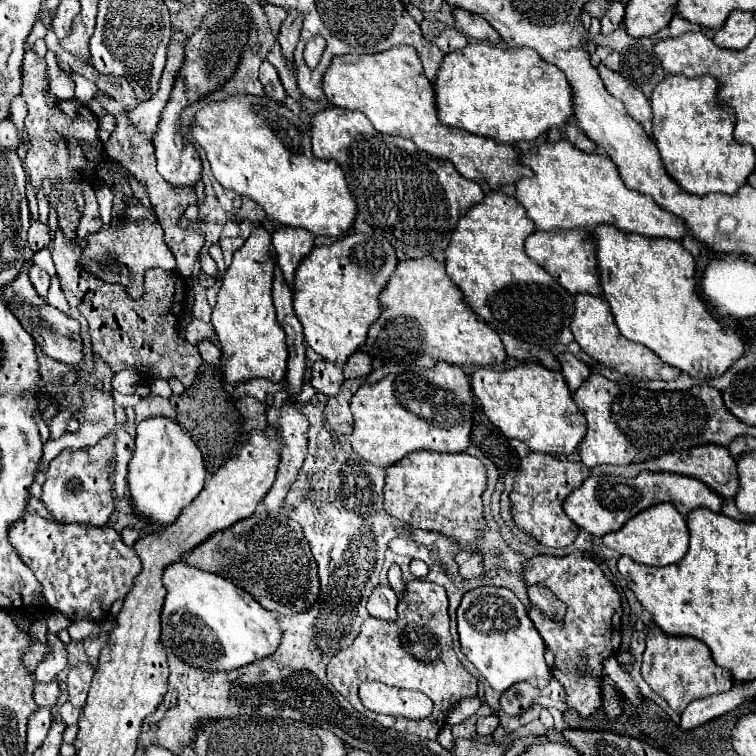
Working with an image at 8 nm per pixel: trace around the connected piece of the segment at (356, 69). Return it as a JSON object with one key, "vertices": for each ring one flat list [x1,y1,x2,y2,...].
{"vertices":[[392,46,392,50,366,56,336,56,324,74,324,92,334,106,360,110,378,132,412,140,426,154,450,160,464,178,486,180,492,190,500,190,504,184,514,184,522,176,532,176,532,170,520,162,518,148,498,144,492,138,468,134,460,128,444,126,436,118,432,82,426,78,412,46]]}

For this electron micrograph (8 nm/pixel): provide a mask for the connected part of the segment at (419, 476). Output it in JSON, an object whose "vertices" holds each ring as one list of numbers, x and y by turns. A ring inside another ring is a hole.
{"vertices":[[418,450,396,462,394,466,386,468,386,486,384,486,384,508,390,516,410,524,412,528,420,530,434,530,450,540,458,542,462,550,468,550,468,556,456,556,460,576,466,580,480,578,484,572,484,564,480,554,476,552,478,540,484,536,486,520,484,520,484,506,482,506,482,492,486,490,486,466,476,456,466,452,450,454,450,452,432,452,432,450]]}

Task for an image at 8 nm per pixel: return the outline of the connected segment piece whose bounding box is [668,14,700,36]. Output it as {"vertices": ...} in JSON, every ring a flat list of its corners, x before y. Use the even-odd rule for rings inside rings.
{"vertices":[[676,14,676,18,672,18,672,22,670,22,670,26,668,26,670,36,682,36,682,34,686,34,686,32,698,32,698,30,700,30,700,26,696,26,694,22,682,20,678,14]]}

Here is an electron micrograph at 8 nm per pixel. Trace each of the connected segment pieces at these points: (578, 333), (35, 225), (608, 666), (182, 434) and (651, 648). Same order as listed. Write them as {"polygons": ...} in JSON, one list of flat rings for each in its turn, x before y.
{"polygons":[[[590,294,576,296,574,318,572,318,570,328,572,328,572,334,574,334,576,342,580,344,580,348,590,358,594,358,596,362,600,362,602,366,606,366,610,370,616,370,626,376,648,378,648,380,674,380,676,376,680,376,680,370,676,370,676,368,668,366,666,362,662,362,660,358,656,358,656,354,652,354,652,350,624,338,616,330,616,322,612,322,612,310,608,310,608,302,604,302,600,296,590,296]],[[32,220,32,226,28,230,28,246,32,248,32,252,38,252,42,248,46,248,50,244,50,228,46,224,42,224,40,220]],[[610,656,610,658,604,660,604,672,606,672,606,676,610,676,610,680,614,680,614,682,618,684,618,688,624,692,624,696,626,696,630,702,634,702,634,704,638,704,638,706,644,704,644,696,642,696,642,692,638,690,636,682,634,682,632,676,616,662,614,656]],[[148,418,138,424,134,456,128,462,128,488,132,514,146,520,148,526,168,528,178,518,180,510,188,506,204,488,206,468,202,452,188,436,188,432,170,418]],[[650,622,646,630,642,676,650,684,650,688,660,694,676,712,682,712,696,698,728,692,734,684,732,674,726,668,714,664,710,650,704,642,692,636,668,636,654,622]]]}

